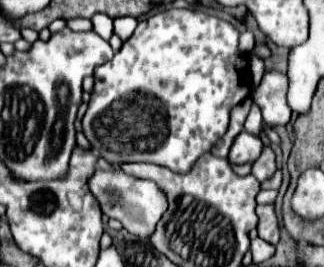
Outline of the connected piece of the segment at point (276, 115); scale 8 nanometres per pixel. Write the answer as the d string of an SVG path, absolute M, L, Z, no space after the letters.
M272 69L264 73L262 83L254 89L252 101L262 109L266 125L286 125L290 121L292 109L286 101L288 95L288 75Z

